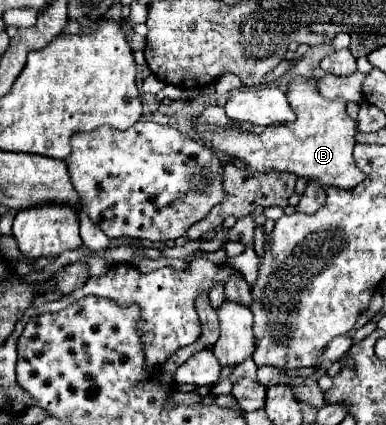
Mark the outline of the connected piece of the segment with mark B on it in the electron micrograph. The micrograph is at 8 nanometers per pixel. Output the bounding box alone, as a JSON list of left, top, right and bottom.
[192,78,364,188]

